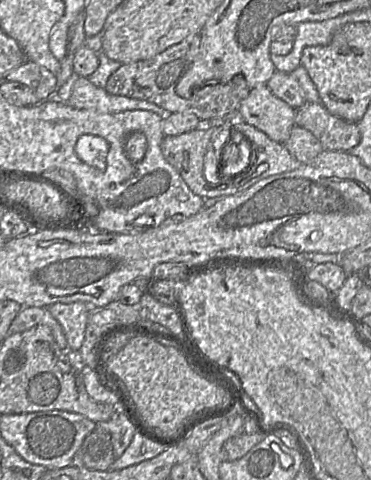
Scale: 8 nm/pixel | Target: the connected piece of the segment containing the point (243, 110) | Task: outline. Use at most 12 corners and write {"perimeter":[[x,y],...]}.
{"perimeter":[[266,85],[251,88],[240,120],[279,143],[296,126],[296,109]]}

